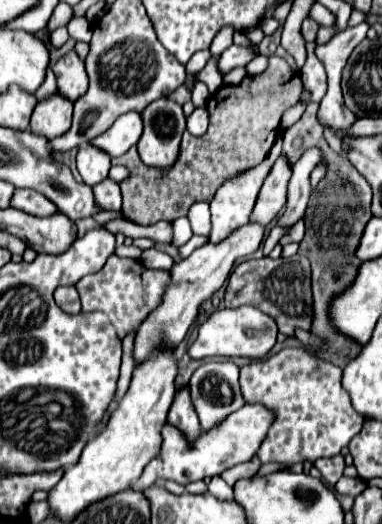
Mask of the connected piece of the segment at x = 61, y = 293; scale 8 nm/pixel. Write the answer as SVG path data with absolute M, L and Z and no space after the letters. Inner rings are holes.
M58 287L54 291L54 299L56 299L56 305L64 311L64 313L80 313L80 297L78 297L78 291L74 287Z

